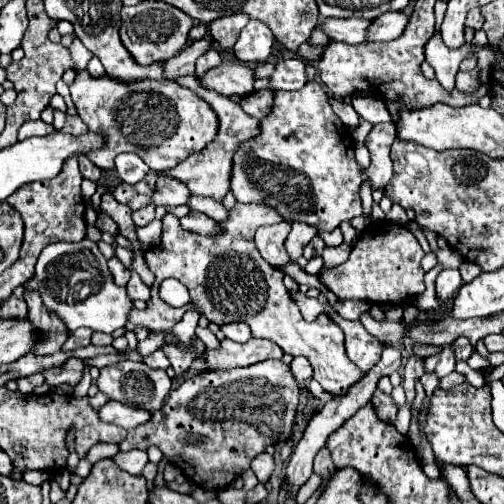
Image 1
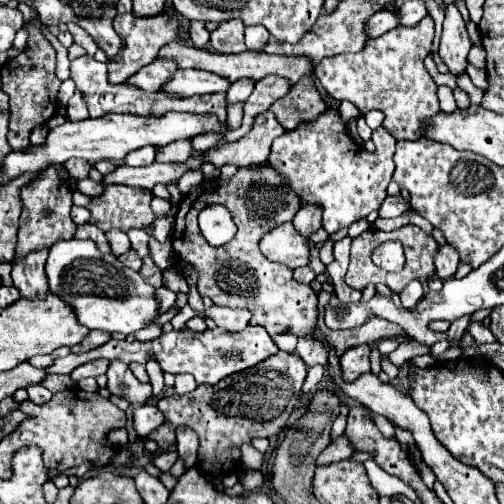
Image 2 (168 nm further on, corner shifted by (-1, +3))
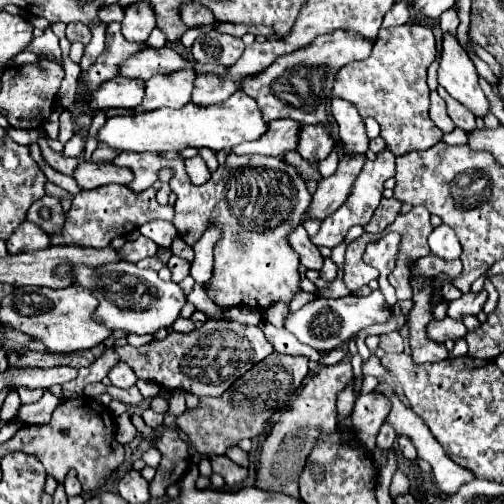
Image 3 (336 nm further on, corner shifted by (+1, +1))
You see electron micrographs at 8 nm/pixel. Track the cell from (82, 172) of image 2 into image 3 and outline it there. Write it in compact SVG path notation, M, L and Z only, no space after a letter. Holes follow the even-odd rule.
M39 140L39 146L41 146L41 154L43 154L43 158L47 160L47 164L49 164L51 168L55 168L55 170L61 172L61 174L73 176L77 164L79 164L77 158L65 158L63 154L53 152L53 150L47 146L47 142L43 142L43 140Z

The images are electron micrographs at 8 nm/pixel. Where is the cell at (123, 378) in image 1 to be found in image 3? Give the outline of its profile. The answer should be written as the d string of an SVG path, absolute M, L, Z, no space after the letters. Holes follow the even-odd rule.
M117 362L117 364L111 368L109 378L111 378L111 384L117 386L117 388L129 388L129 386L133 386L135 380L137 380L135 372L133 372L127 364L123 364L123 362Z

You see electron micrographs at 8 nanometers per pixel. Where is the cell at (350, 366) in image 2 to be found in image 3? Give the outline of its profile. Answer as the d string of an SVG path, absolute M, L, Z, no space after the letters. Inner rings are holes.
M343 360L333 366L321 366L319 372L315 372L307 384L303 386L301 394L291 402L289 412L285 412L271 428L267 440L261 448L261 462L257 470L257 486L263 486L263 490L289 494L293 498L299 498L299 478L301 472L309 460L311 450L315 448L321 434L333 434L337 428L337 408L335 400L341 390L347 388L347 384L353 380L353 366L349 360Z

